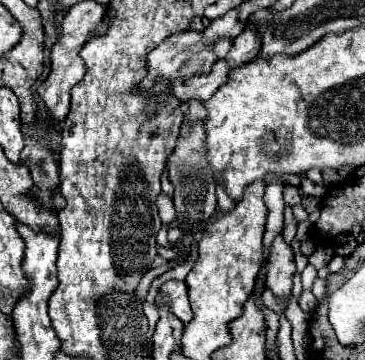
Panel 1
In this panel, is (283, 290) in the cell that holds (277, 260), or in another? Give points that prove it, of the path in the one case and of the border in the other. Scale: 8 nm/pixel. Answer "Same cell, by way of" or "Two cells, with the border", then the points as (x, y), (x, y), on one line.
Same cell, by way of (274, 283)

